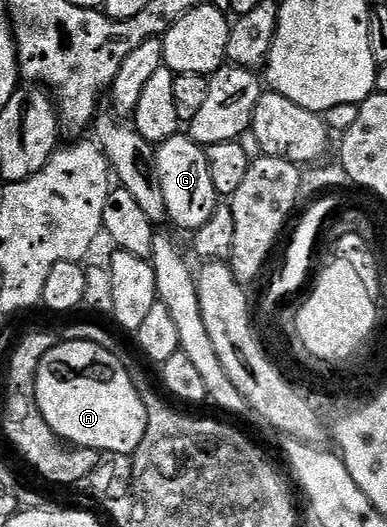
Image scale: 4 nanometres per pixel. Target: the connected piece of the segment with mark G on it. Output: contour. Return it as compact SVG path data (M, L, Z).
M181 132L156 146L156 163L158 180L162 180L162 196L166 196L168 222L188 232L202 228L202 224L214 216L218 205L214 180L210 180L207 149L199 146L187 133Z

